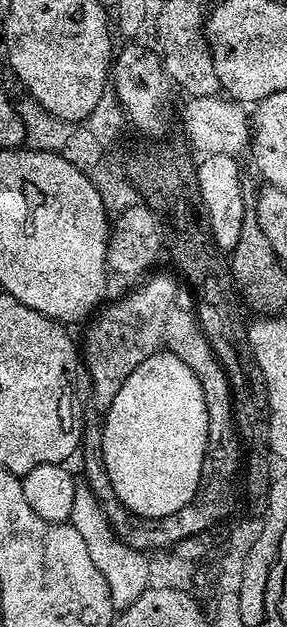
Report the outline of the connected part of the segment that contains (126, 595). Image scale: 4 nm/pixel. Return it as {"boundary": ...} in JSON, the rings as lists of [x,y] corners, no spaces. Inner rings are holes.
{"boundary":[[[84,483],[78,484],[75,491],[75,503],[71,506],[68,524],[73,525],[75,531],[79,531],[79,536],[87,543],[91,563],[95,563],[95,567],[99,567],[103,579],[107,579],[107,587],[111,591],[111,603],[114,610],[120,611],[131,607],[131,603],[135,603],[149,588],[150,558],[142,550],[132,549],[127,542],[117,540],[117,535],[109,526],[109,520],[99,499],[95,499],[95,495]]]}

